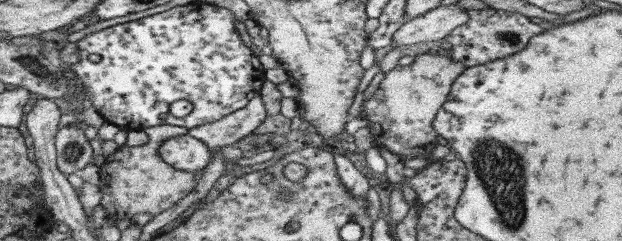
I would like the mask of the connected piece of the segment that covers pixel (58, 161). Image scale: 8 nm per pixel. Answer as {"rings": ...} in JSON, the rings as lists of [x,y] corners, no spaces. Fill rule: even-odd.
{"rings":[[[82,124],[58,128],[54,145],[55,165],[64,176],[78,174],[90,162],[91,145],[84,136]]]}

